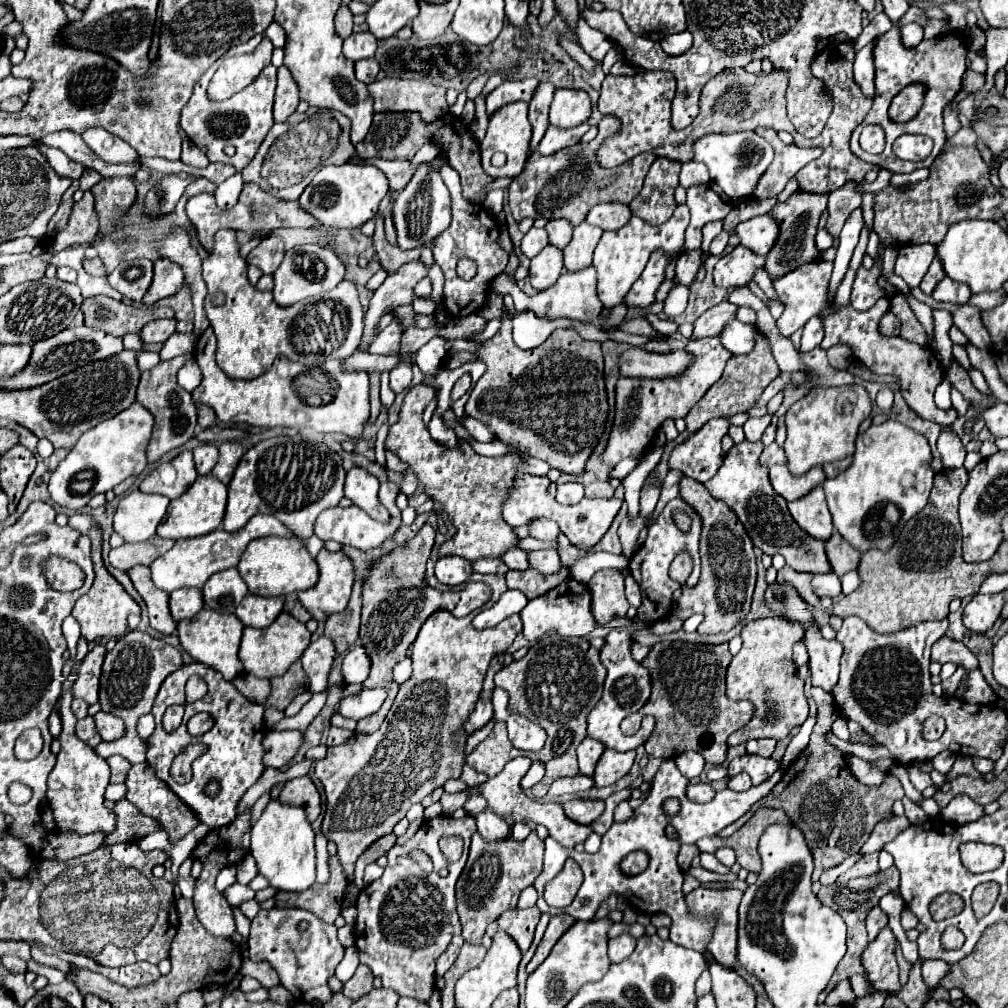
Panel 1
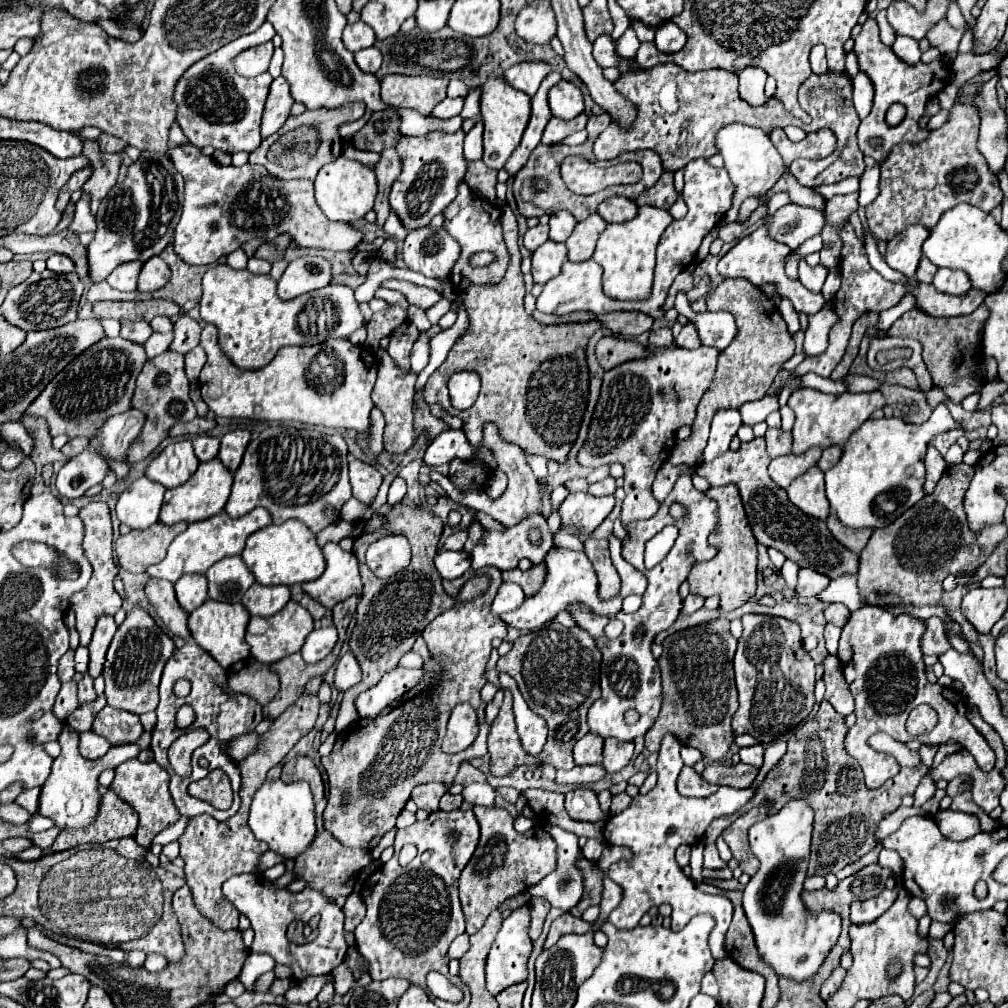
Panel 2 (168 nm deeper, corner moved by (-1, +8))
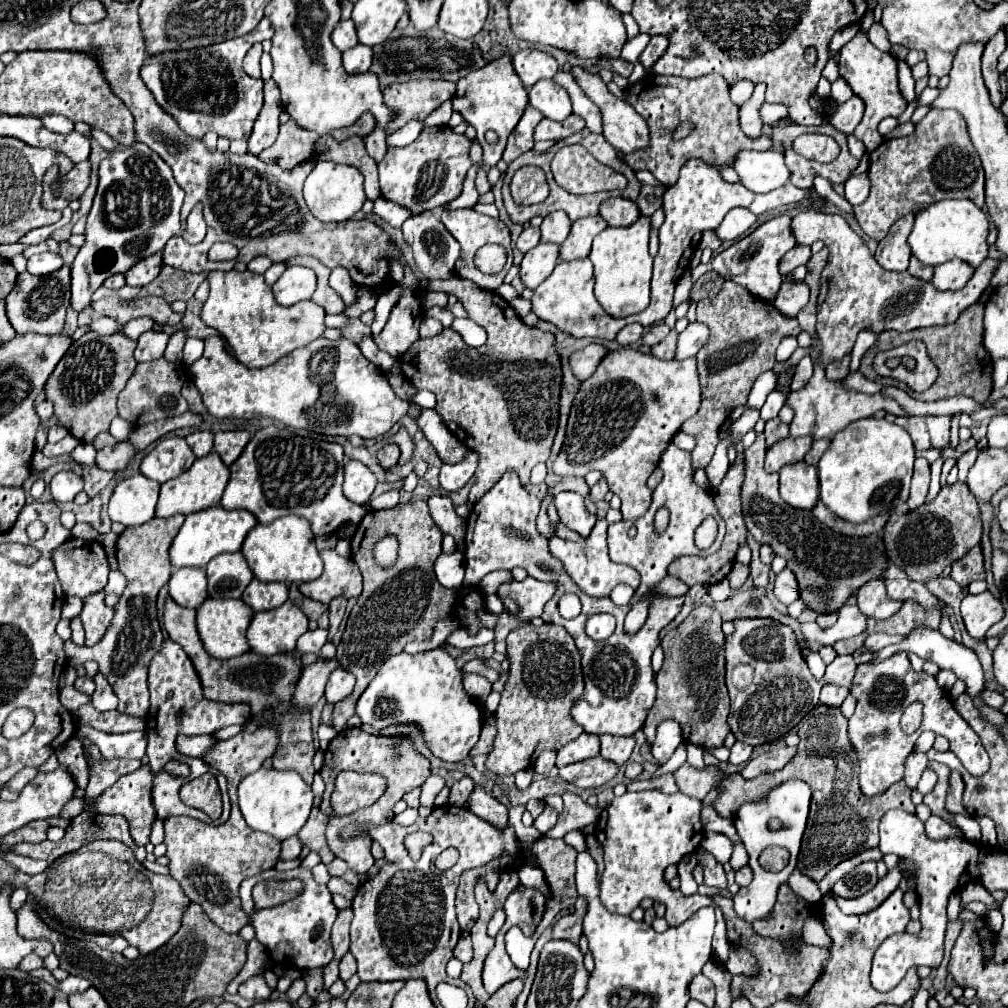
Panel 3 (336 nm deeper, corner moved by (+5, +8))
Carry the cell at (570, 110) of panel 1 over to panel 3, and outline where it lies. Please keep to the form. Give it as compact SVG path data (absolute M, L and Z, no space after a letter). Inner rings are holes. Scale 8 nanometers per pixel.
M552 80L536 82L530 92L530 106L540 110L550 120L566 120L572 114L568 92Z

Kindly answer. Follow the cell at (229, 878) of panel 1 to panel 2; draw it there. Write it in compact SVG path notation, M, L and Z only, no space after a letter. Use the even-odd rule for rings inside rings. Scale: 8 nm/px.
M258 874L232 876L230 880L226 880L226 884L222 884L222 892L240 912L244 912L250 918L252 930L256 932L250 952L270 954L276 960L276 964L290 966L294 980L300 982L306 976L328 974L344 962L346 950L348 950L348 946L344 942L344 912L332 900L326 900L322 894L318 894L314 890L302 890L298 894L292 894L284 888L274 890L270 886L270 882ZM314 914L320 914L318 936L308 944L292 946L286 938L288 924L294 920L302 920L304 924L308 924L308 920Z

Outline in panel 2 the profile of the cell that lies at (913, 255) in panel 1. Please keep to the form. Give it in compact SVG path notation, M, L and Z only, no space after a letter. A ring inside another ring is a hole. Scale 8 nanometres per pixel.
M910 226L904 232L896 234L888 242L886 264L906 276L914 276L920 258L922 258L922 244L930 232L924 226Z

